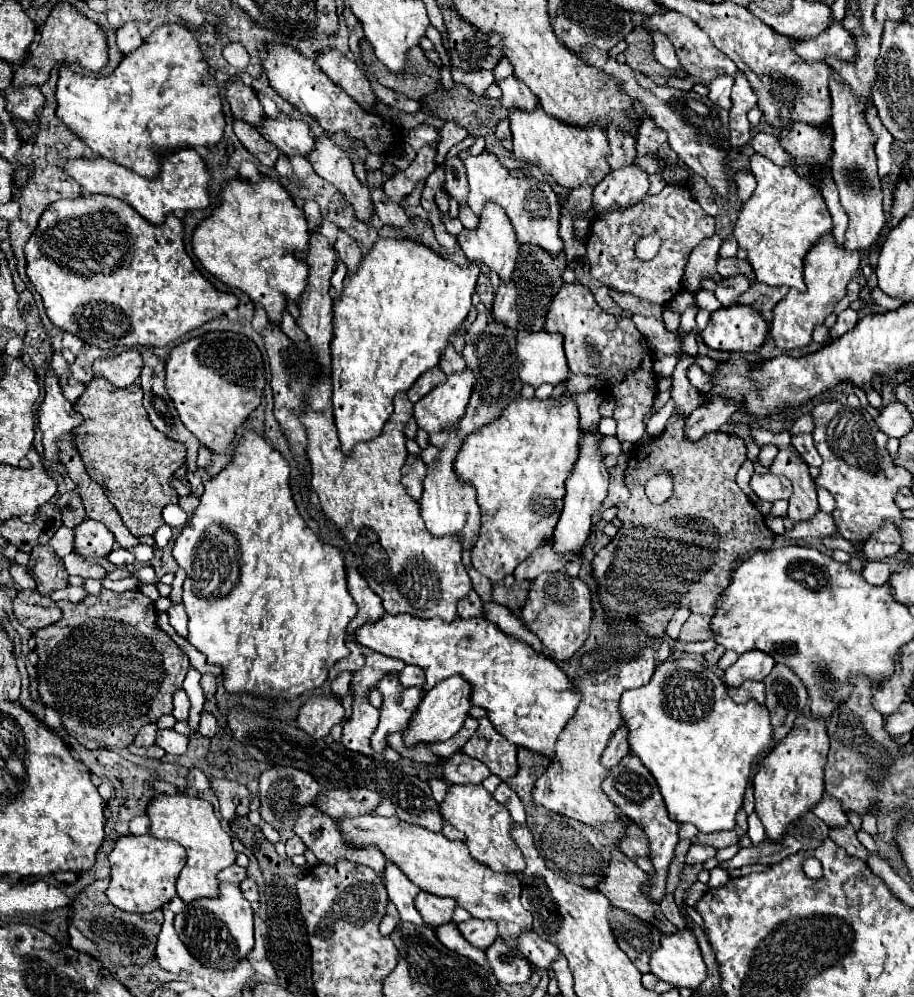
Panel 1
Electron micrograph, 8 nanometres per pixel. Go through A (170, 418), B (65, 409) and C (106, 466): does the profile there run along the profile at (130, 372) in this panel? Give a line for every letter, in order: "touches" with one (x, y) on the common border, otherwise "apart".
A: touches (142, 364)
B: apart
C: touches (112, 384)

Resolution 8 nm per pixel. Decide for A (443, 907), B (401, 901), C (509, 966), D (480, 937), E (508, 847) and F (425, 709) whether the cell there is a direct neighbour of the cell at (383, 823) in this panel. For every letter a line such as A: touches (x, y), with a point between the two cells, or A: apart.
A: touches (440, 896)
B: touches (404, 874)
C: touches (507, 943)
D: touches (491, 920)
E: touches (481, 863)
F: apart

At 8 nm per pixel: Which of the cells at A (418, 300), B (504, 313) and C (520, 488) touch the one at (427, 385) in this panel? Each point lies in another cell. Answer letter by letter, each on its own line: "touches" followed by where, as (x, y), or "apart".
A: touches (420, 376)
B: apart
C: apart

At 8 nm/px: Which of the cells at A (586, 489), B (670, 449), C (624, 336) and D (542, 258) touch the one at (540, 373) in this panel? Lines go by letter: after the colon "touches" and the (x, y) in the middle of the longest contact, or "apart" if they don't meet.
A: apart
B: apart
C: touches (563, 347)
D: touches (530, 331)

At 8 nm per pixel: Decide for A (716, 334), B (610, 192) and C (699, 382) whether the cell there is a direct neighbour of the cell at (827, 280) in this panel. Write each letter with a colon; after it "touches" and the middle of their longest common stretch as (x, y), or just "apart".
A: touches (768, 329)
B: apart
C: apart

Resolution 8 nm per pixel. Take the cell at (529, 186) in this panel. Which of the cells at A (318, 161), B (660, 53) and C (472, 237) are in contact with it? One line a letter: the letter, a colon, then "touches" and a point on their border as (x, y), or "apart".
A: apart
B: apart
C: touches (505, 214)

